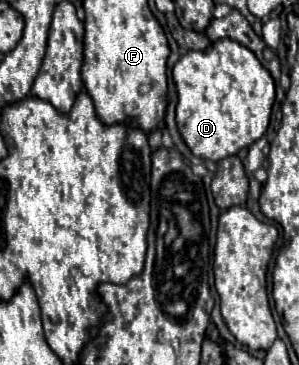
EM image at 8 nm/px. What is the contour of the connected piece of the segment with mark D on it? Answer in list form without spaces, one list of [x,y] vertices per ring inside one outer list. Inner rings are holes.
[[[222,38],[206,50],[186,52],[174,64],[172,78],[178,90],[178,130],[194,156],[218,162],[264,136],[274,104],[274,80],[240,42]]]

